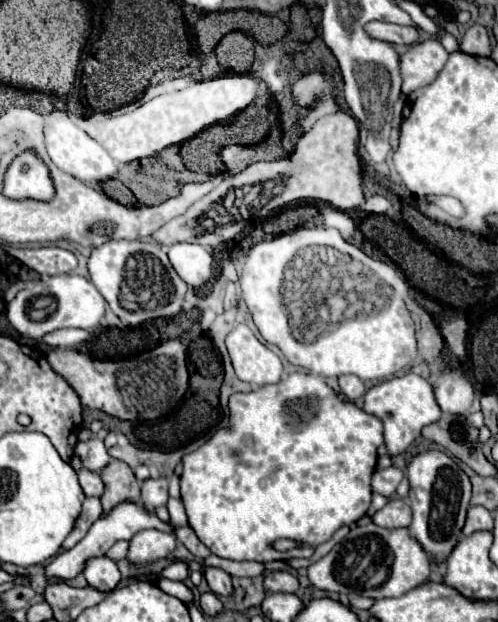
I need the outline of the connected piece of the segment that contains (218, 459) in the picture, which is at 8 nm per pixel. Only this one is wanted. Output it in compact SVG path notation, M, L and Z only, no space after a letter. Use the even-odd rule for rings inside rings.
M290 373L282 381L278 381L276 385L264 385L264 387L250 391L250 393L234 393L230 397L228 405L230 405L230 427L216 431L208 443L204 443L194 453L186 455L182 459L184 471L182 471L182 477L180 477L182 501L184 501L184 507L186 507L188 519L190 519L190 527L194 529L198 539L214 555L224 557L224 559L232 559L232 561L260 561L260 563L278 561L278 559L292 559L292 557L312 557L314 547L320 545L320 543L326 543L334 535L336 529L340 529L342 525L352 525L362 515L366 515L366 511L370 507L370 495L372 495L370 477L376 469L376 449L384 443L382 425L380 425L380 421L376 421L376 417L364 413L354 403L340 399L324 383L322 377L308 375L308 373ZM276 539L296 539L296 541L302 541L304 547L292 549L292 551L276 551L274 549Z

